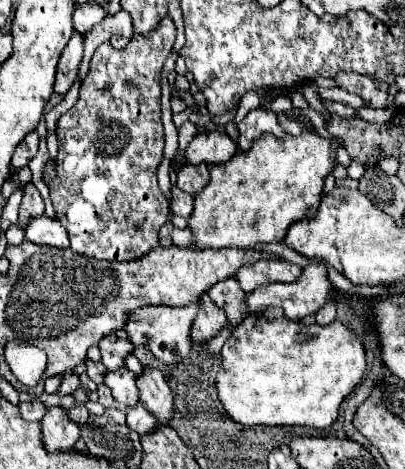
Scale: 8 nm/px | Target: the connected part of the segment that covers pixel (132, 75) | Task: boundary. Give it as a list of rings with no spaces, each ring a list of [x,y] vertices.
[[[166,16],[148,36],[134,36],[122,50],[112,48],[110,42],[100,44],[92,56],[90,72],[82,80],[76,106],[58,120],[58,174],[48,186],[56,216],[66,226],[70,234],[70,248],[76,254],[100,260],[128,262],[148,254],[158,246],[158,230],[170,212],[168,200],[162,194],[156,178],[156,168],[160,166],[164,152],[164,128],[160,118],[160,74],[174,40],[176,26]]]

